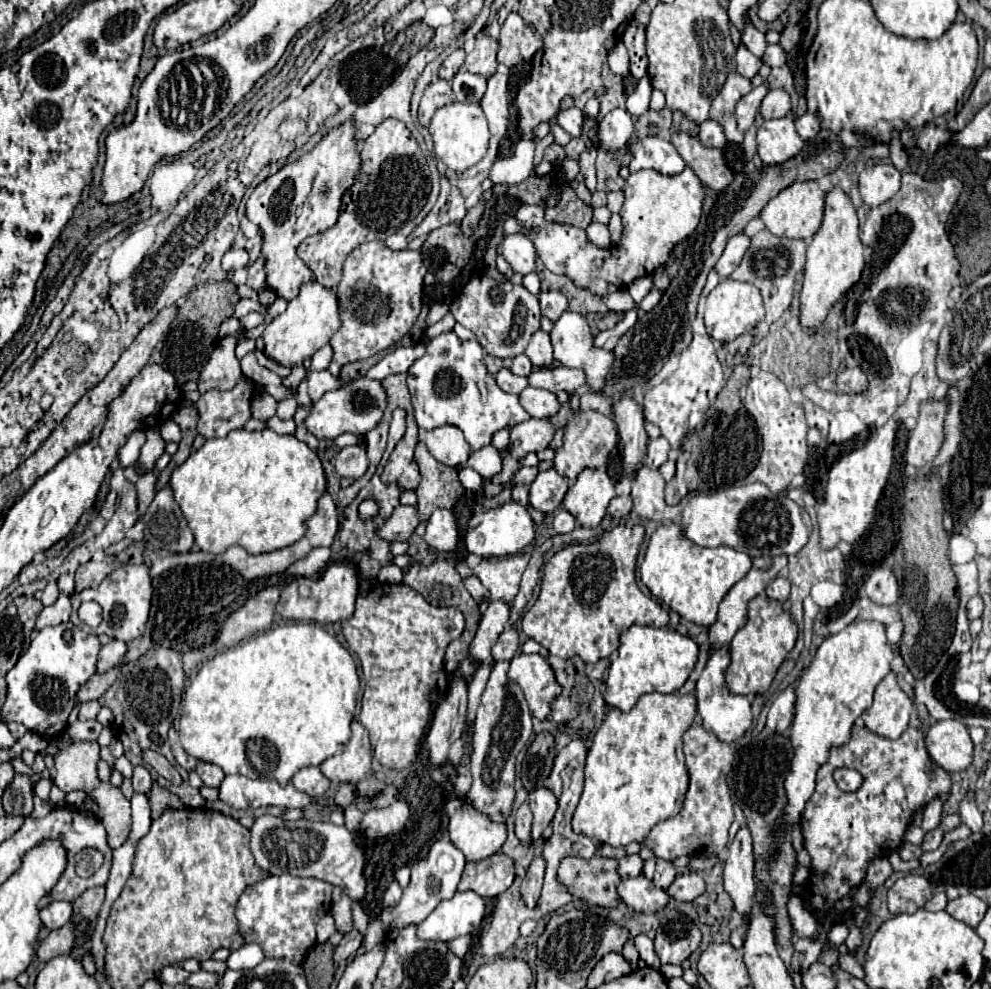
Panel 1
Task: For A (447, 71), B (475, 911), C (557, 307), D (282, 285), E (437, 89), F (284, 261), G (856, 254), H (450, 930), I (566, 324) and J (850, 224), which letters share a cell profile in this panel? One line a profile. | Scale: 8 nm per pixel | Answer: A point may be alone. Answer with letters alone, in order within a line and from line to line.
A
B H
C
D F
E
G J
I

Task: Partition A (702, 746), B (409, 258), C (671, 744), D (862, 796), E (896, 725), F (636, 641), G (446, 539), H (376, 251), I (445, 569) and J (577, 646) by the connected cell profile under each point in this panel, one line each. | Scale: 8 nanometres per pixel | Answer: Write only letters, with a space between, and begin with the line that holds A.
A
B H
C
D
E
F
G
I
J

